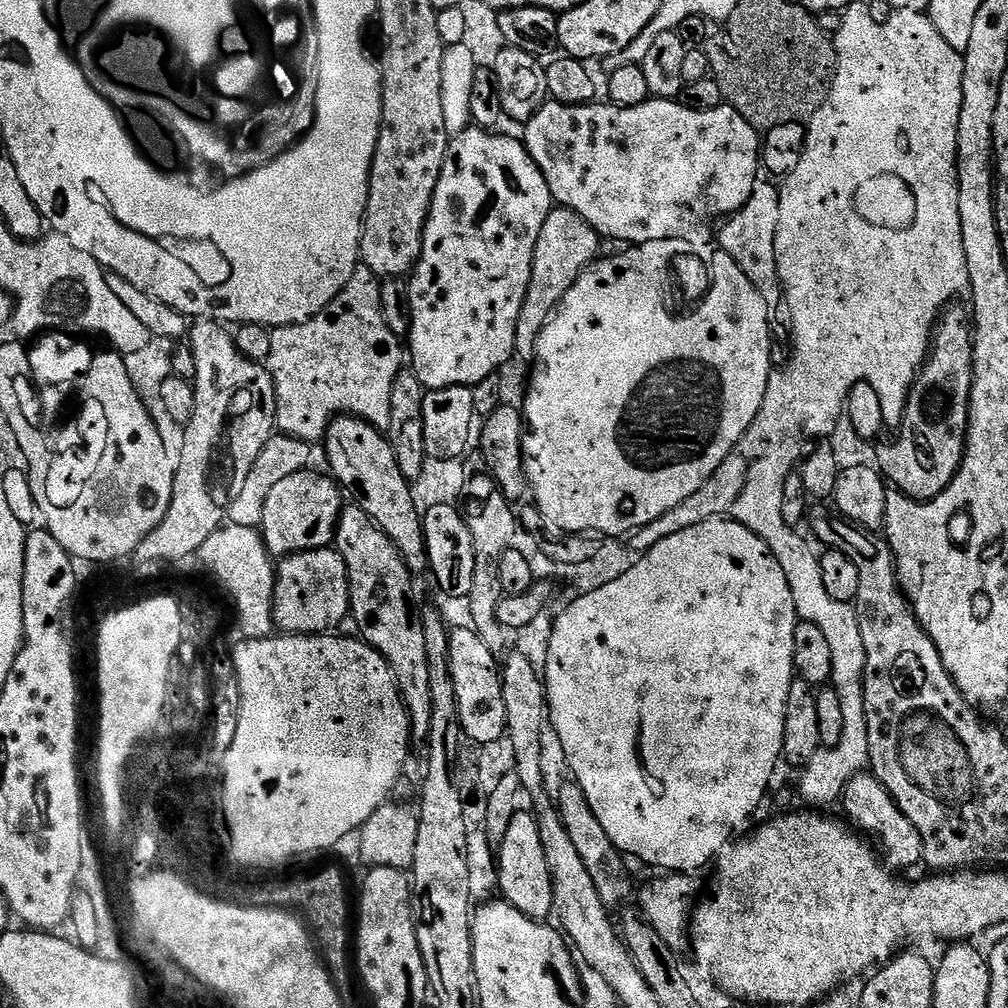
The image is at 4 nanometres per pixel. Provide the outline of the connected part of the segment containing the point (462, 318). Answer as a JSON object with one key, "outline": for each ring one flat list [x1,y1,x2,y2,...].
{"outline":[[470,126,462,134,451,137,448,153,428,207,428,217,424,223,424,237,420,247,420,258,416,262,406,280,407,309,410,313,411,324,406,335,406,348,412,351,411,371,421,381,425,389,449,388,455,384,465,386,480,386,484,379,487,381,499,369,501,364,507,364,516,352,516,323,522,314,524,299,532,280,532,254,538,242,538,234,546,218,551,214,554,201,552,191,542,174,542,170,534,162,534,158,519,139,511,140,508,134,489,134,483,128]]}

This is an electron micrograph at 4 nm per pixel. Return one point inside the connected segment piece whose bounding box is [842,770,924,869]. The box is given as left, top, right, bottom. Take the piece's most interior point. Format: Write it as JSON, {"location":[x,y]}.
{"location":[868,803]}

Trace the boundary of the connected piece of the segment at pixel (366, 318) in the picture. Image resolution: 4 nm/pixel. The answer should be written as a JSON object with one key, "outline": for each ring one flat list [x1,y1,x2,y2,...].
{"outline":[[358,266,352,271,350,282,346,282,343,290,336,295,335,310,307,320,304,324,275,329,274,359,270,368,276,382,276,426,283,435,309,442,323,441,329,424,341,414,367,420,381,430,390,426,391,391,402,371,402,340,387,325,380,287,381,281,373,272]]}

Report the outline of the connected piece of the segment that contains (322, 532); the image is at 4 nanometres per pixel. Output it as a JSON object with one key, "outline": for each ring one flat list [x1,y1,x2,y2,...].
{"outline":[[304,469,282,478,270,490,270,498,266,498,266,506,262,509,258,528,264,531,264,547,276,558,329,547,336,539,336,523,342,511,340,496,342,489,335,479,319,471]]}

